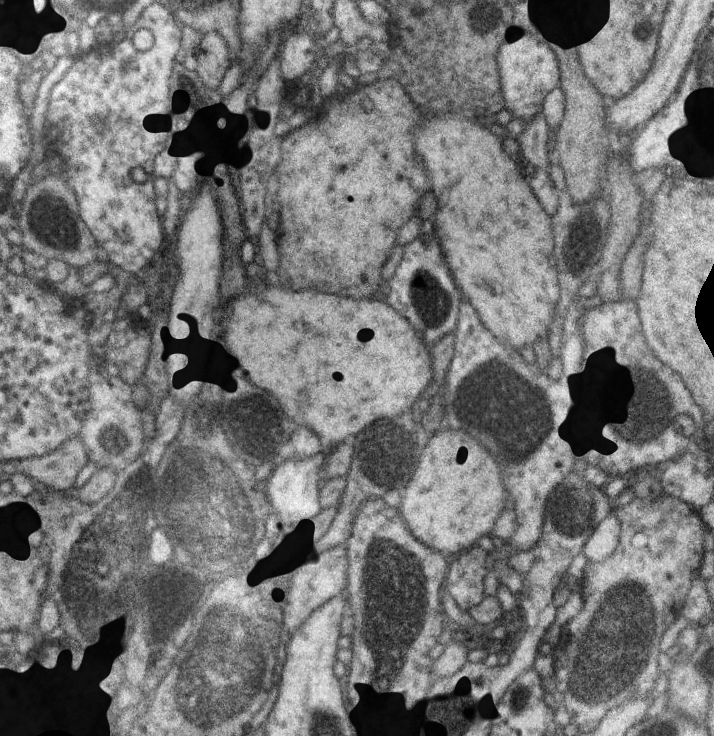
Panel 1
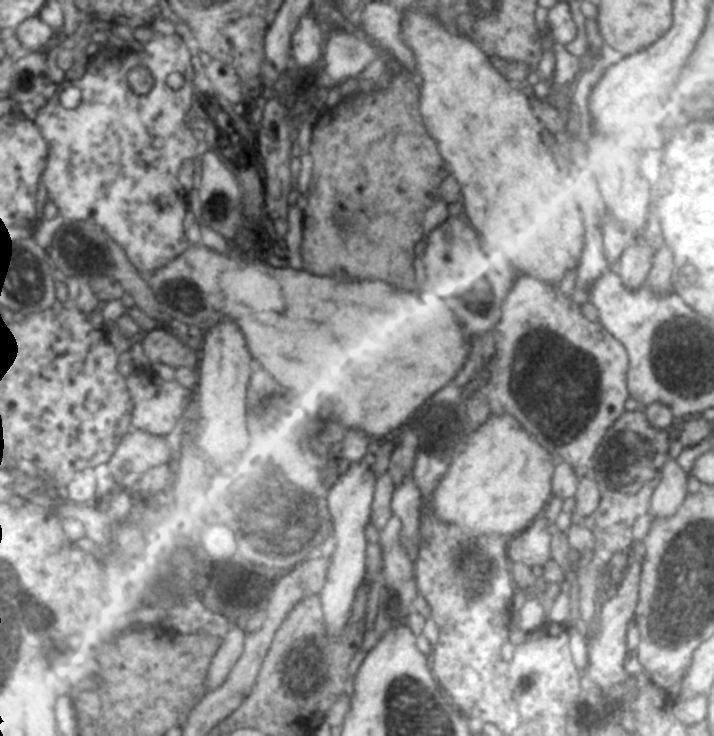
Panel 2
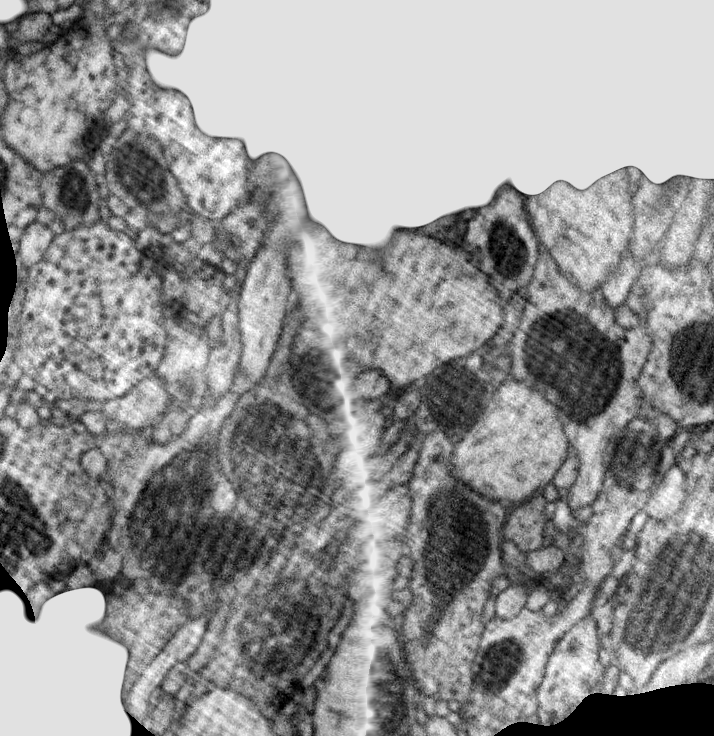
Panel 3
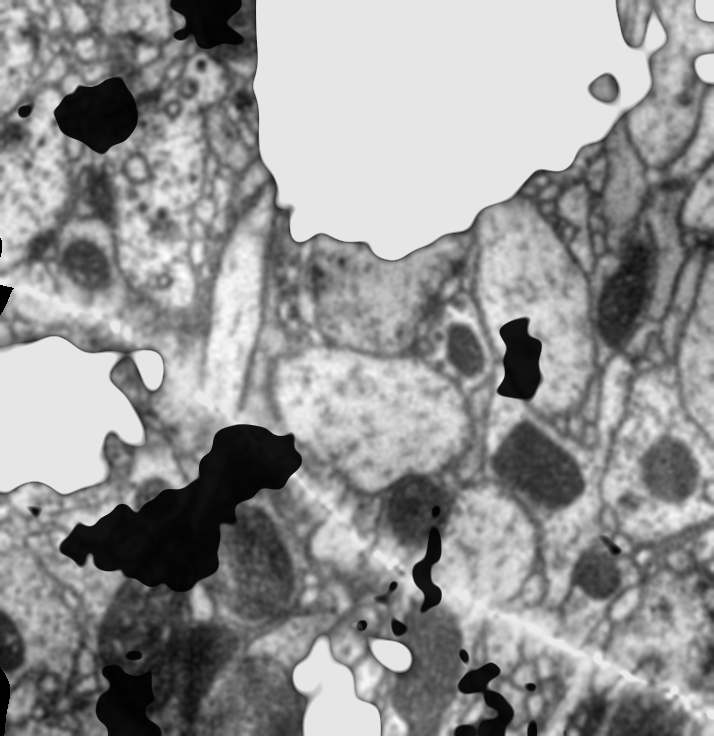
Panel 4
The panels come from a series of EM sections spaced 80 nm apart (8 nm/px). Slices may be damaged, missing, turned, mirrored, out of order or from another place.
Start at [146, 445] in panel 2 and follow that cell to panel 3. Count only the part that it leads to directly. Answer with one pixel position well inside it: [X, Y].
[149, 400]

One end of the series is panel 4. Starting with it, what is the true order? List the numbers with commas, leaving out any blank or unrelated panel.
4, 1, 3, 2

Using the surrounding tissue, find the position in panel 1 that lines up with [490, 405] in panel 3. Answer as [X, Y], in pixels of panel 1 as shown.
[421, 459]

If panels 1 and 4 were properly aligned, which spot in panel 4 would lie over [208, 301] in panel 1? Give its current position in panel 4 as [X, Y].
[241, 351]

